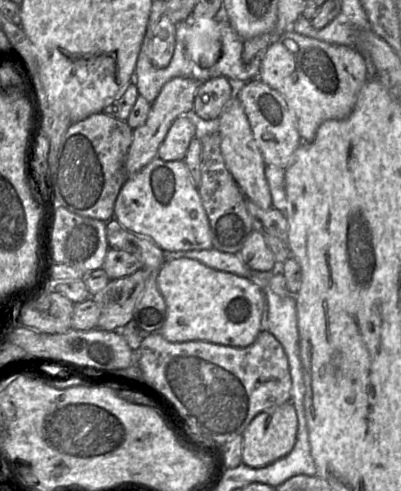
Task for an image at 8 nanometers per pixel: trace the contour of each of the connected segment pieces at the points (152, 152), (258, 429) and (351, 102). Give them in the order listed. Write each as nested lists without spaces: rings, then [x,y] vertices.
[[[176,77],[162,87],[155,101],[151,103],[146,122],[133,129],[132,142],[125,160],[127,179],[157,157],[158,148],[166,137],[172,123],[178,117],[187,114],[193,109],[195,94],[200,84],[200,82],[193,78]]]
[[[291,402],[259,413],[242,434],[242,463],[252,468],[261,468],[286,456],[295,445],[297,430],[297,414]]]
[[[290,29],[263,53],[259,79],[285,98],[295,116],[301,141],[307,143],[315,139],[323,122],[342,120],[351,114],[368,75],[365,60],[355,49],[329,44]]]

